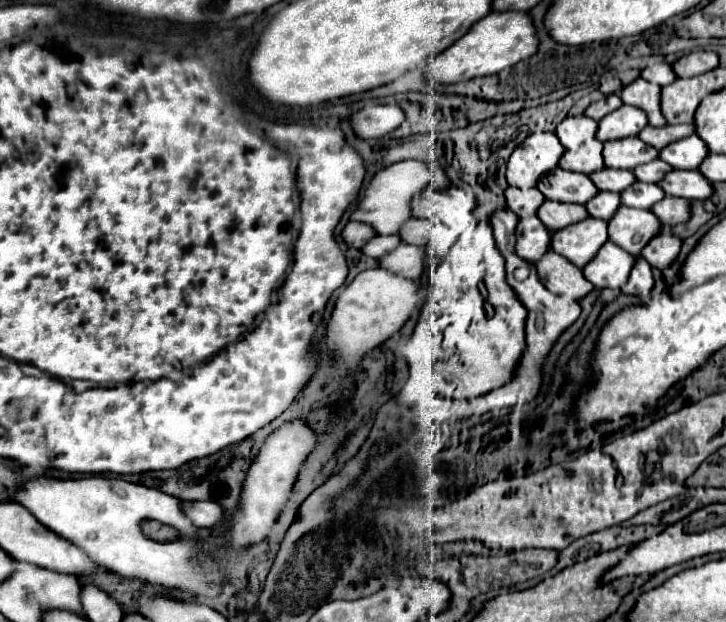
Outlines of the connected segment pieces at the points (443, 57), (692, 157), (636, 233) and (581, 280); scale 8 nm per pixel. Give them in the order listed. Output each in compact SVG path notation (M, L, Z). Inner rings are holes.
M501 11L489 13L485 19L477 21L453 47L429 59L425 75L431 85L449 85L459 81L469 81L475 77L485 77L513 67L521 59L527 59L537 51L537 37L531 25L531 17L521 11Z
M689 135L659 149L659 159L673 169L697 169L705 159L705 153L709 153L705 143L701 143L697 135Z
M619 207L609 219L609 241L619 245L631 255L639 255L641 247L661 229L659 219L651 211L637 211Z
M551 249L543 257L533 261L533 265L537 267L539 281L553 295L581 299L593 291L591 283L583 277L581 269L577 269L573 263L569 263L565 257L557 255Z

